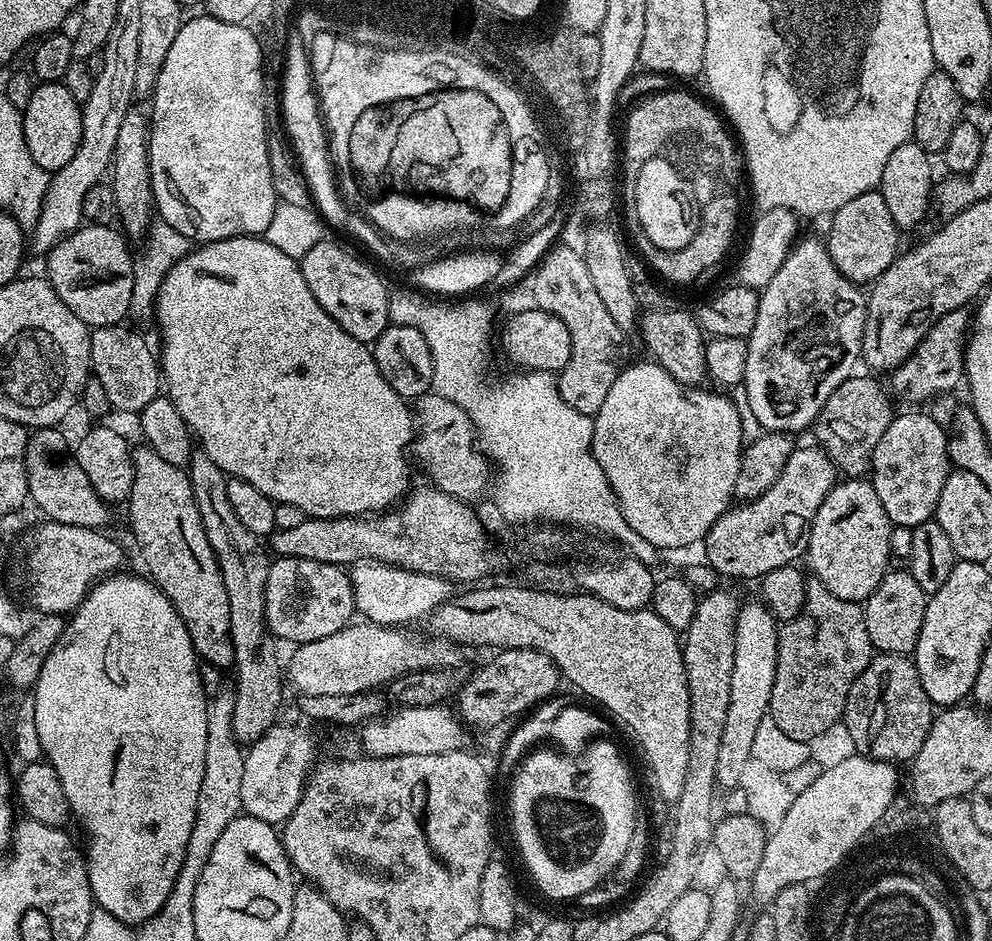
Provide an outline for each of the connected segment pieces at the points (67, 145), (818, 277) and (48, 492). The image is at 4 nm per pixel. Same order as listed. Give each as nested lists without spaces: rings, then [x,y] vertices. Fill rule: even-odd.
[[[40,82],[33,87],[29,105],[23,110],[26,146],[34,157],[34,162],[38,162],[38,166],[42,166],[50,174],[66,166],[66,162],[70,162],[70,158],[74,158],[78,150],[82,138],[81,107],[81,101],[76,100],[62,82]]]
[[[806,236],[792,245],[778,274],[760,292],[758,319],[746,338],[748,349],[742,389],[753,418],[765,433],[795,434],[803,428],[811,429],[822,406],[826,406],[826,398],[854,375],[856,363],[859,365],[862,360],[860,347],[868,309],[865,293],[834,266],[823,239]]]
[[[59,427],[37,428],[28,437],[26,446],[26,482],[28,500],[36,503],[48,520],[66,526],[82,526],[97,530],[107,529],[108,519],[113,510],[110,504],[95,492],[90,479],[76,461],[68,440],[60,433]]]

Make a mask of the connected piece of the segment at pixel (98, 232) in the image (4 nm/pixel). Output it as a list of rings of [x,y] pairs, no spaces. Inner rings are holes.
[[[87,224],[62,238],[62,242],[46,254],[46,279],[52,283],[58,298],[62,298],[62,302],[66,302],[66,306],[93,330],[119,325],[127,317],[130,294],[134,290],[134,256],[128,253],[129,241],[119,231],[116,233],[104,224]]]

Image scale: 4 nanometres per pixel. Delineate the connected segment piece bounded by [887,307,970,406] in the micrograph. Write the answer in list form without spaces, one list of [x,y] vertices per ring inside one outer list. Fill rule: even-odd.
[[[967,307],[950,310],[934,322],[934,326],[918,342],[912,351],[897,368],[893,368],[887,377],[887,387],[897,401],[905,400],[905,405],[920,406],[923,400],[931,396],[940,396],[943,392],[952,392],[956,387],[961,387],[964,375],[964,346],[970,331],[970,312]]]

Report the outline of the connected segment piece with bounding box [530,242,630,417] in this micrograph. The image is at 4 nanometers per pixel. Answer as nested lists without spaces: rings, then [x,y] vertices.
[[[560,242],[541,257],[530,276],[530,281],[532,280],[531,303],[535,307],[554,314],[554,318],[562,318],[566,330],[570,330],[570,362],[566,362],[564,369],[558,373],[556,382],[562,394],[562,402],[566,402],[566,406],[574,406],[574,410],[582,414],[595,417],[596,412],[602,410],[602,401],[606,399],[610,386],[614,386],[614,378],[618,378],[618,374],[629,363],[628,341],[630,340],[610,318],[605,303],[598,298],[598,293],[594,290],[590,275],[584,271],[581,261],[576,259],[575,250],[573,245]]]

